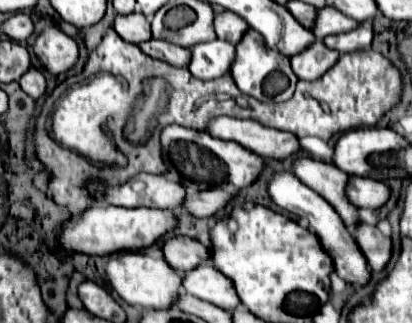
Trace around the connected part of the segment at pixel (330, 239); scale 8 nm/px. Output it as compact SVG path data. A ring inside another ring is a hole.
M281 172L275 174L269 182L269 194L273 198L273 202L277 206L281 206L283 210L297 214L299 218L307 218L309 226L313 228L313 232L319 236L323 248L329 252L329 256L335 262L335 272L339 274L341 280L345 280L351 286L367 286L371 280L371 272L367 270L367 258L361 252L361 248L357 246L355 238L351 236L351 232L347 230L347 226L341 222L339 214L333 210L333 206L321 198L319 194L315 194L311 188L307 188L297 176L293 176L291 172Z

